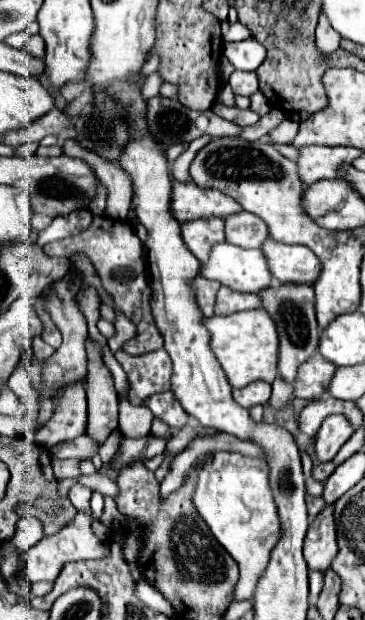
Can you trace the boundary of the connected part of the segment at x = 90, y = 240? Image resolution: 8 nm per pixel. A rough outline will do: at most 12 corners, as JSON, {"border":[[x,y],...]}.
{"border":[[109,216],[43,246],[83,252],[103,288],[137,326],[129,354],[163,348],[149,298],[143,244]]}

